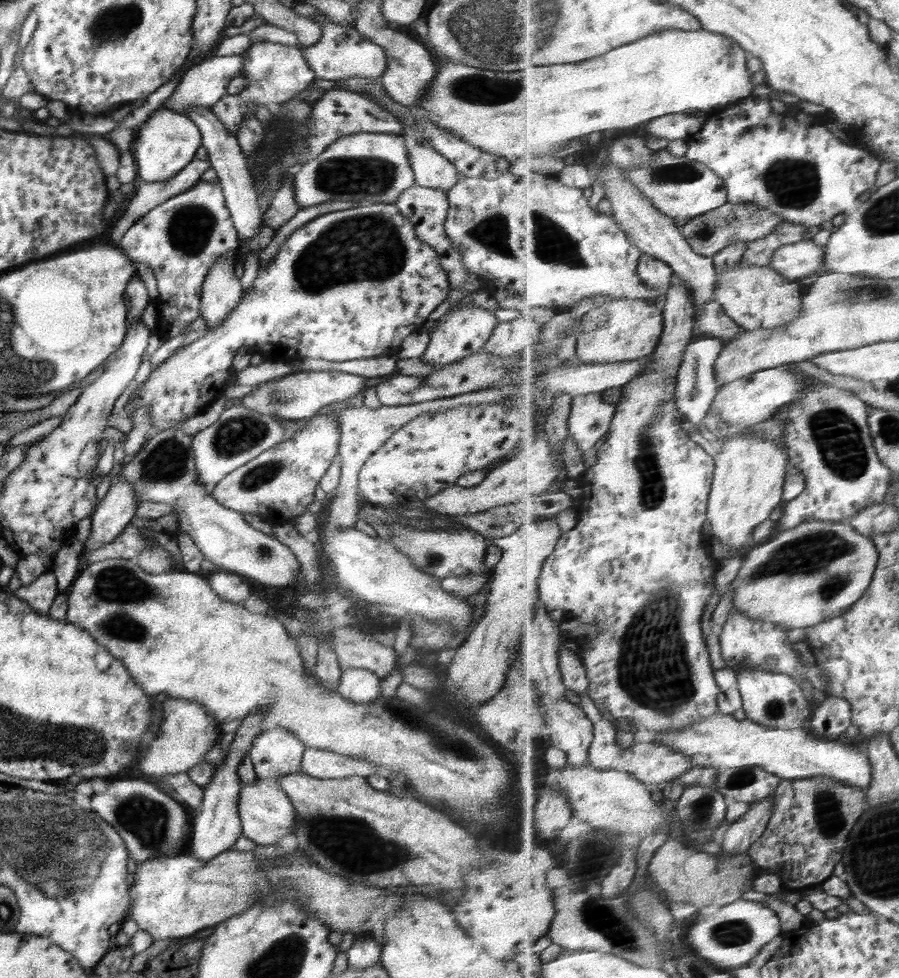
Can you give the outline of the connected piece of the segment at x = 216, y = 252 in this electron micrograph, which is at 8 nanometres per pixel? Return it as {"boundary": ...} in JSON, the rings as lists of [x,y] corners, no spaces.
{"boundary":[[[200,180],[196,186],[172,196],[170,200],[164,201],[134,221],[134,224],[130,225],[128,231],[122,235],[117,246],[135,264],[143,262],[152,268],[158,286],[158,297],[154,300],[160,322],[158,334],[163,340],[168,340],[184,334],[188,326],[200,317],[200,294],[208,269],[212,269],[212,263],[218,257],[235,258],[236,250],[240,245],[242,242],[237,236],[237,230],[226,208],[222,186],[219,182],[210,184]]]}

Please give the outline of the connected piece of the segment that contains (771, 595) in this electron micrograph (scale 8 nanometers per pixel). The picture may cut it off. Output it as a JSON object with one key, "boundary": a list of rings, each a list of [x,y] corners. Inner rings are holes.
{"boundary":[[[812,521],[781,532],[763,541],[762,546],[755,544],[735,580],[722,593],[735,592],[735,610],[744,611],[754,619],[786,625],[789,629],[806,629],[846,614],[869,592],[880,562],[880,549],[875,540],[848,524]]]}

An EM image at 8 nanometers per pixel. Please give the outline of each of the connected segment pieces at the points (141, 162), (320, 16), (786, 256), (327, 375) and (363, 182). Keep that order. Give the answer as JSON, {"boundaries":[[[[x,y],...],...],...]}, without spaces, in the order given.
{"boundaries":[[[[166,107],[156,109],[146,119],[144,126],[136,132],[134,139],[135,164],[140,182],[153,183],[172,179],[178,171],[194,159],[196,150],[202,146],[202,136],[198,126],[186,115]]],[[[308,3],[297,4],[293,7],[298,16],[308,17],[320,23],[322,38],[312,46],[300,46],[302,55],[314,71],[316,79],[344,80],[344,78],[374,78],[377,80],[384,74],[386,68],[386,53],[384,48],[364,39],[352,26],[330,21],[326,15]]],[[[812,239],[783,246],[776,252],[770,264],[770,267],[792,281],[800,280],[810,274],[820,275],[825,266],[826,245],[816,244]]],[[[299,371],[283,376],[280,379],[269,380],[265,383],[260,383],[256,390],[251,391],[242,397],[242,406],[248,408],[250,412],[260,412],[264,416],[276,416],[282,420],[300,420],[302,418],[309,419],[316,413],[328,408],[329,406],[342,404],[348,400],[357,400],[360,390],[366,386],[365,378],[346,373],[346,372],[320,372],[320,371]]],[[[375,132],[348,133],[326,147],[314,159],[293,171],[294,194],[300,208],[330,201],[394,204],[402,191],[414,185],[408,162],[409,143],[401,135]]]]}

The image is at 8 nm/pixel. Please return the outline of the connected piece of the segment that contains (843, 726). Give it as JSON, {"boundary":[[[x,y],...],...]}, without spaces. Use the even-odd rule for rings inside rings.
{"boundary":[[[829,696],[814,712],[810,730],[816,736],[834,740],[840,736],[844,738],[846,730],[854,720],[852,701],[840,696]]]}

